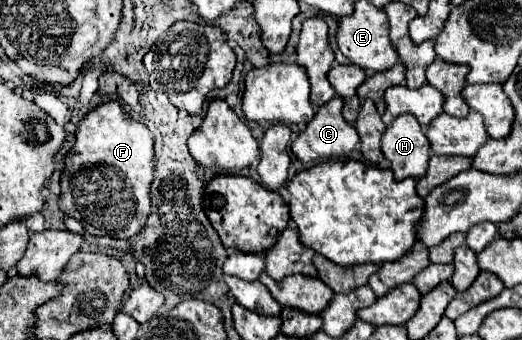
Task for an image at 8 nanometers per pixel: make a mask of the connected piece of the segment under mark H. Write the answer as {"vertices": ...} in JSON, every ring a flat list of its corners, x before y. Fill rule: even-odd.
{"vertices":[[402,114,402,116,394,118,394,122,384,130,382,154,390,162,390,170,394,172,396,180,404,180,408,176,412,176,412,178,424,176,424,172,428,170,428,160,430,160,430,144,426,140,418,120,412,114]]}

